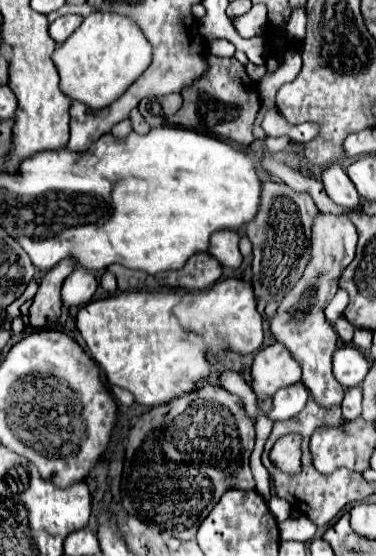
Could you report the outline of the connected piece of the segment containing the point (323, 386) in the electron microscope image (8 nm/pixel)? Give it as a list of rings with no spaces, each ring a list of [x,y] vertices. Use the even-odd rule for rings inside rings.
[[[317,212],[313,220],[313,246],[311,260],[297,280],[297,284],[289,290],[289,294],[279,302],[275,316],[271,318],[271,334],[279,344],[283,344],[291,356],[303,368],[303,384],[311,390],[315,400],[323,406],[339,404],[343,400],[343,388],[333,376],[332,358],[339,336],[334,327],[325,320],[325,308],[333,300],[339,290],[339,276],[355,258],[357,246],[357,228],[349,220],[347,212],[329,214]]]

